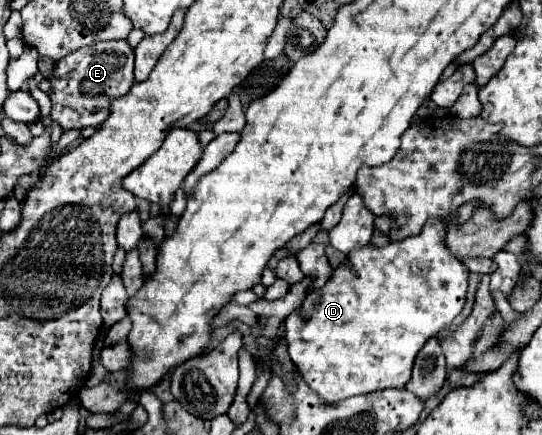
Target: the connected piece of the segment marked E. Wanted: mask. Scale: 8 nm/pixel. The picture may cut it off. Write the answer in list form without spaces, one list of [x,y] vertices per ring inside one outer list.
[[[105,41],[97,45],[83,47],[65,59],[61,59],[55,69],[55,77],[51,81],[53,93],[53,111],[51,119],[55,119],[63,129],[83,129],[83,127],[97,127],[109,117],[111,99],[123,97],[133,81],[133,61],[135,51],[133,47],[123,41]]]

